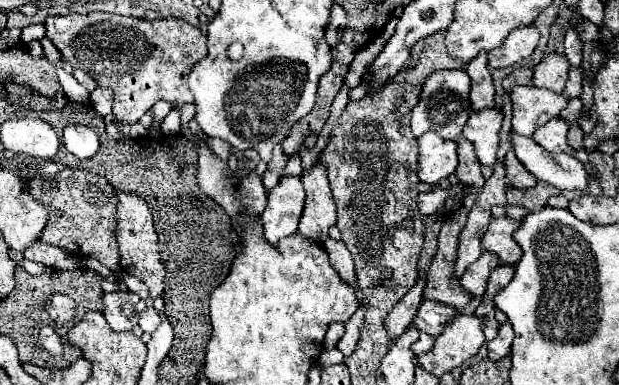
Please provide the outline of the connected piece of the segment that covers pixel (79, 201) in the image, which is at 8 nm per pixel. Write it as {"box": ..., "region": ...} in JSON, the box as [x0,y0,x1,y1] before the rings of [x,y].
{"box":[28,167,122,273],"region":[[[64,167],[56,175],[42,175],[30,179],[28,189],[30,195],[48,209],[48,221],[40,235],[40,241],[58,245],[76,259],[86,259],[94,255],[104,267],[112,269],[114,273],[122,271],[118,241],[114,241],[114,229],[118,225],[118,219],[114,217],[118,209],[118,197],[114,185],[110,185],[106,177],[82,169]]]}

